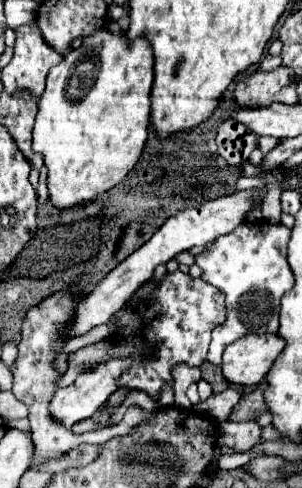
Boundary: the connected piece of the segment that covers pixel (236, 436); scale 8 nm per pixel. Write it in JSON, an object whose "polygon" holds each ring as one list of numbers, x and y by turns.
{"polygon":[[257,420,249,422,223,422,219,424,219,448,229,452,243,452,259,444,263,434,263,428,257,424]]}

